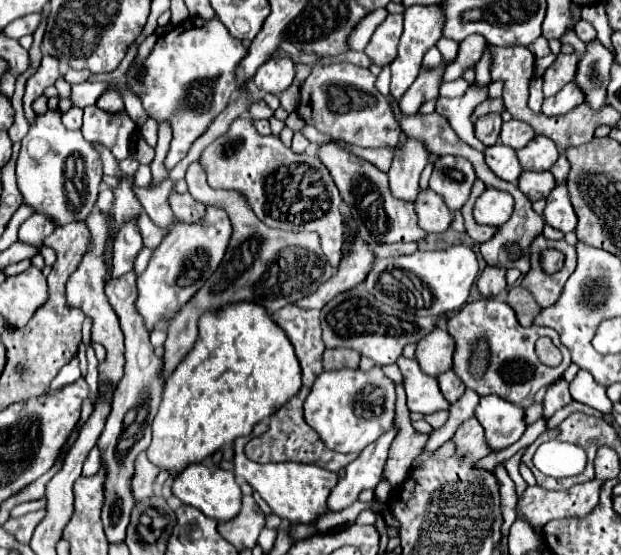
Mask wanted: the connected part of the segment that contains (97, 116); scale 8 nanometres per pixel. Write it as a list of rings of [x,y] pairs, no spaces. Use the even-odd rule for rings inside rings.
[[[97,105],[83,109],[81,132],[87,141],[99,141],[111,149],[115,159],[127,159],[137,133],[137,123],[125,113],[107,113]]]

